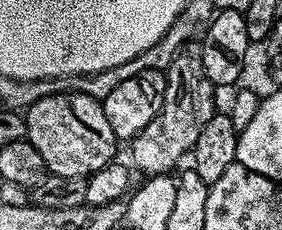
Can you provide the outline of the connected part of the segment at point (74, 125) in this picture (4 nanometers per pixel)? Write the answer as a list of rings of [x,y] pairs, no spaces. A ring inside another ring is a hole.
[[[79,90],[57,92],[35,100],[33,106],[25,109],[24,117],[25,139],[40,150],[47,173],[81,180],[115,159],[116,141],[112,126],[108,126],[108,118],[104,118],[101,100],[93,100]]]

